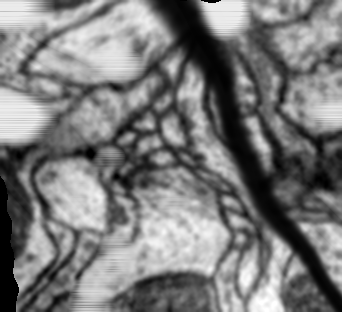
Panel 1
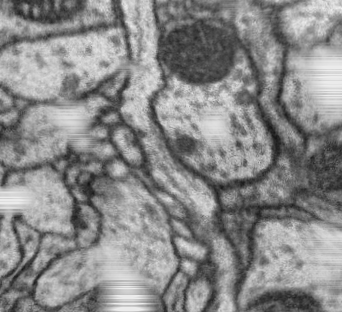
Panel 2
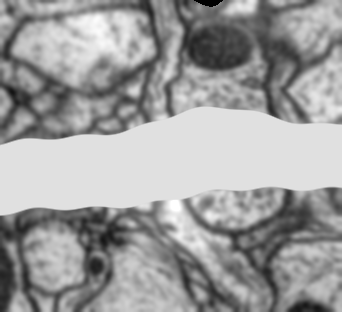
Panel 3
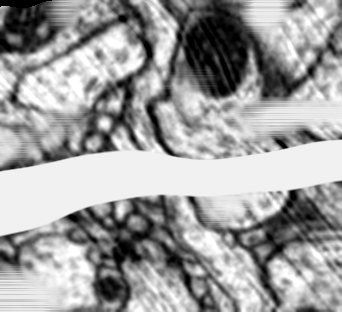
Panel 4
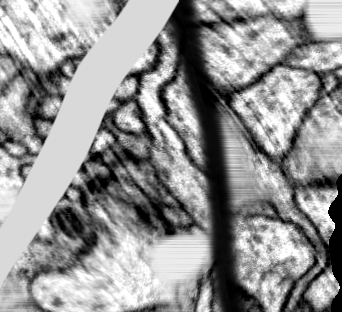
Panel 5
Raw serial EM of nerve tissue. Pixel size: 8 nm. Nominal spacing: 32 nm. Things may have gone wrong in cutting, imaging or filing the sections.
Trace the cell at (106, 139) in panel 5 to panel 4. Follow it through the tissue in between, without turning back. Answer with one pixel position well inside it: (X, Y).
(122, 206)

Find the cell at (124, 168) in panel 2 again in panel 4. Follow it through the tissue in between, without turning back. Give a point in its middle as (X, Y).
(139, 225)

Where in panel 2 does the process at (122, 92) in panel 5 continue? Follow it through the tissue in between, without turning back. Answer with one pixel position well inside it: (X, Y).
(111, 89)

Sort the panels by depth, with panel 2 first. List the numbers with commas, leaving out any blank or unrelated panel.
2, 1, 3, 4, 5

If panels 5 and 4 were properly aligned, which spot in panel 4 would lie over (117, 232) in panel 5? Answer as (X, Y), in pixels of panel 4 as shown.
(143, 282)

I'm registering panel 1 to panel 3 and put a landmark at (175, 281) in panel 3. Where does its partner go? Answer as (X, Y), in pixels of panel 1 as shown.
(205, 215)

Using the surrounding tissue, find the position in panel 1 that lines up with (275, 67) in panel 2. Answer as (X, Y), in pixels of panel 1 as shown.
(277, 80)

